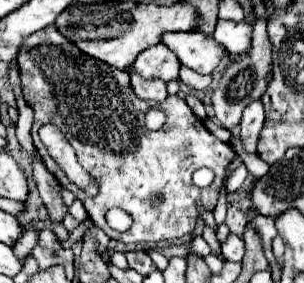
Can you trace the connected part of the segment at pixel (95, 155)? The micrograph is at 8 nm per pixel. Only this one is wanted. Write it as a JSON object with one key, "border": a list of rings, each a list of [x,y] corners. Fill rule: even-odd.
{"border":[[[49,25],[23,41],[19,57],[19,71],[23,83],[23,97],[33,109],[33,143],[41,155],[47,153],[37,131],[53,123],[61,129],[67,141],[73,145],[79,163],[99,183],[99,195],[89,199],[79,187],[71,185],[67,177],[61,177],[61,185],[67,187],[85,205],[95,227],[103,229],[111,239],[121,243],[159,243],[173,241],[177,235],[191,235],[201,213],[197,205],[215,209],[217,193],[223,183],[223,173],[235,151],[229,143],[215,139],[205,123],[195,117],[185,99],[171,95],[157,103],[157,109],[165,111],[167,121],[161,129],[149,131],[145,127],[145,111],[153,103],[141,101],[129,83],[129,73],[109,67],[85,53],[81,53],[71,41],[67,41],[55,25]],[[207,167],[215,173],[209,187],[197,187],[191,175]],[[113,207],[127,211],[133,225],[121,233],[109,227],[105,213]]]}

